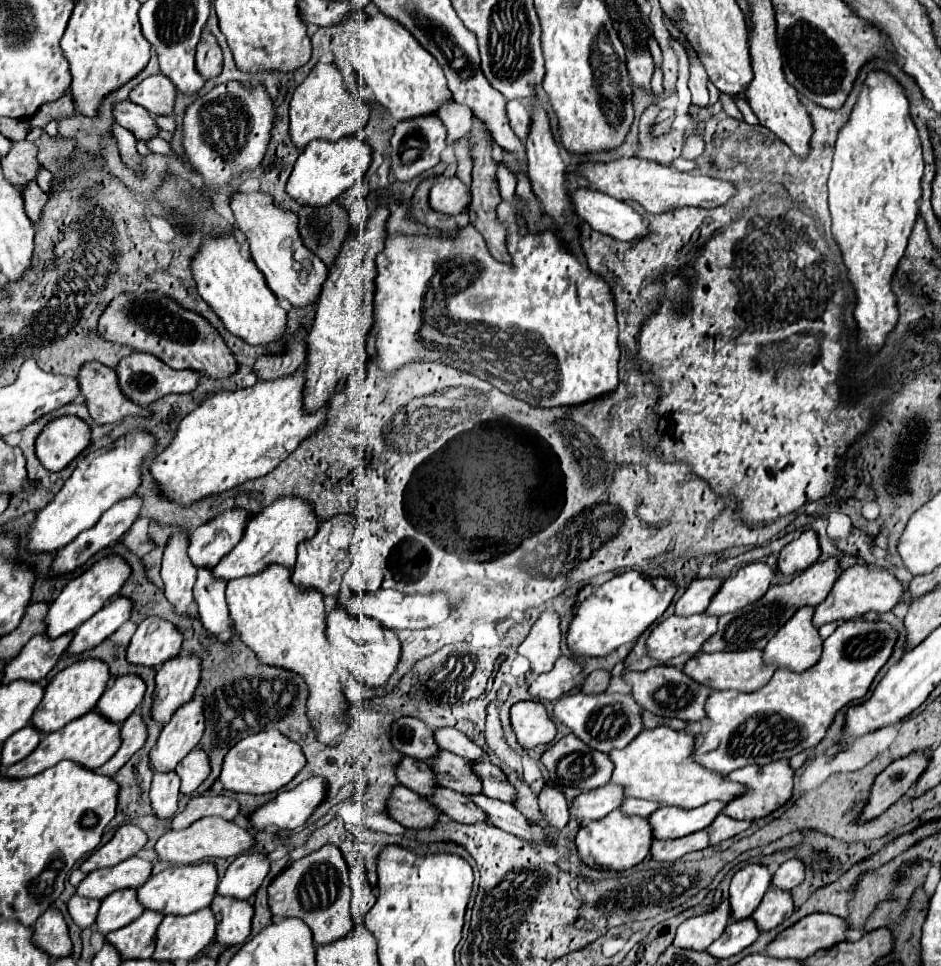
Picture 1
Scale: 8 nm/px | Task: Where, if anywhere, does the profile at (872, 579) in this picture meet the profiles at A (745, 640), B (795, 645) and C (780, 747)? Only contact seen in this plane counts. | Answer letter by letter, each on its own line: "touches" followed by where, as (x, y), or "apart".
A: touches (829, 591)
B: touches (811, 619)
C: touches (849, 619)

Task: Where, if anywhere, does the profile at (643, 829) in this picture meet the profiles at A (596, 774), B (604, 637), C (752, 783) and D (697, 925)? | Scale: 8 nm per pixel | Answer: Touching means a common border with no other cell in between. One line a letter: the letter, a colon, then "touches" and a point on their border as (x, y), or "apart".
A: apart
B: apart
C: apart
D: apart

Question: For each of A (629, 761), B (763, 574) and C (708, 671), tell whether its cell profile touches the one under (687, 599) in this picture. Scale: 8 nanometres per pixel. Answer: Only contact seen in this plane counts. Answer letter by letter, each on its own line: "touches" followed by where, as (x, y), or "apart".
A: apart
B: touches (713, 595)
C: apart

